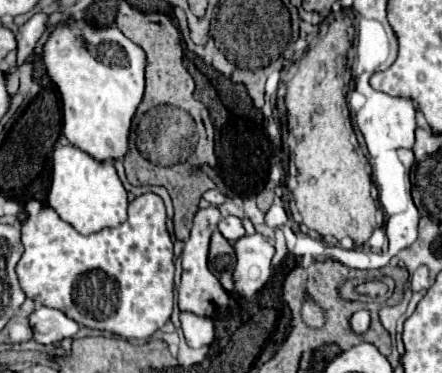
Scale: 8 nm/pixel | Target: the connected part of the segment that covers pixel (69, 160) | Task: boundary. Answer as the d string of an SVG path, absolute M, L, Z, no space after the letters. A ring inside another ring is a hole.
M56 145L54 148L48 203L82 235L90 235L106 227L118 227L128 217L128 193L114 169L114 163L98 161L74 145Z

